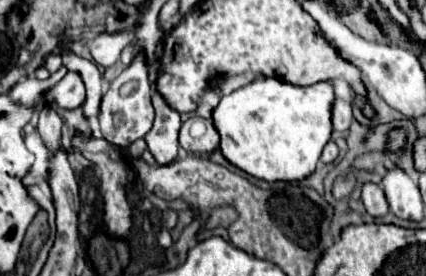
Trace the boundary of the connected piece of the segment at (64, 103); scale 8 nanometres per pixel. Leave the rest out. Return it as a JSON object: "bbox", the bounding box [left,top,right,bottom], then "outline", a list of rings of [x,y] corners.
{"bbox":[45,72,85,108],"outline":[[[67,72],[63,80],[45,94],[45,100],[47,98],[55,102],[55,108],[77,108],[77,104],[85,102],[85,86],[81,76],[77,72]]]}

